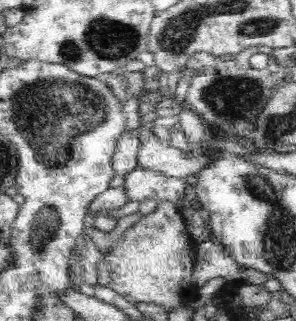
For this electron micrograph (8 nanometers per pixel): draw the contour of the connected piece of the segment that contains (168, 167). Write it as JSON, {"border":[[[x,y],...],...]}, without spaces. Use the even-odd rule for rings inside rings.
{"border":[[[144,128],[141,138],[143,146],[139,153],[138,167],[163,172],[164,175],[184,178],[190,174],[200,174],[204,168],[213,164],[209,154],[202,154],[196,158],[186,156],[174,146],[166,145],[153,134],[153,131]]]}

